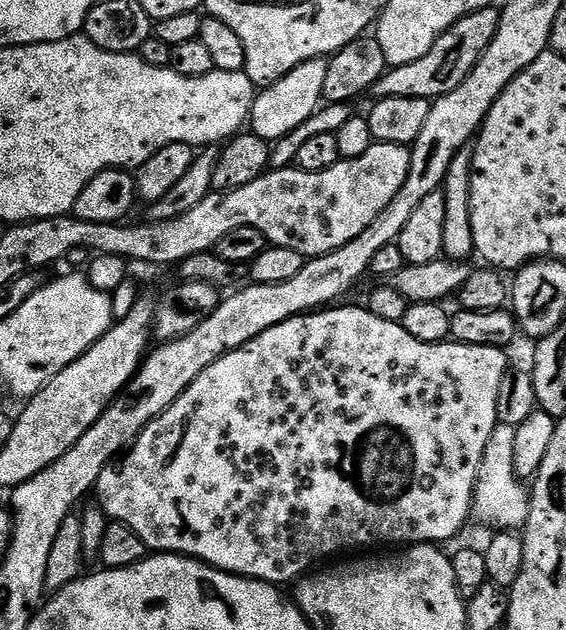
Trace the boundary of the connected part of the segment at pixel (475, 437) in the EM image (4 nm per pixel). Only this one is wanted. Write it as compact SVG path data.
M347 305L344 309L335 308L339 307L327 307L322 311L304 313L301 317L290 317L285 323L277 323L277 327L269 327L269 331L257 335L257 339L245 343L240 349L229 351L221 359L217 359L217 363L205 367L205 371L201 371L201 375L197 375L197 379L193 379L191 386L160 417L150 421L142 433L134 438L133 444L126 450L122 460L118 463L107 465L105 471L101 471L99 482L95 484L93 490L94 496L99 496L99 501L97 501L98 508L102 509L106 517L112 522L133 530L141 539L141 543L147 545L148 550L155 553L177 553L181 557L194 557L196 561L201 561L203 564L211 566L212 569L219 569L222 573L233 573L236 577L250 577L252 581L266 581L268 585L276 587L284 587L283 585L287 584L290 586L292 583L298 582L304 575L331 559L326 559L326 557L333 556L335 552L343 553L339 555L347 555L350 554L347 553L350 549L363 548L363 551L370 550L367 549L370 545L383 544L399 545L395 547L410 547L424 543L444 543L443 541L453 540L462 531L467 517L469 521L472 516L475 484L479 478L479 468L483 462L485 451L489 447L489 439L493 435L495 426L499 424L497 391L501 389L501 379L509 372L507 357L503 354L506 352L498 345L464 345L462 343L430 345L429 343L421 343L417 339L413 339L413 335L409 335L409 331L405 331L400 322L377 319L377 315L373 315L366 307L359 306L358 309L355 305Z

